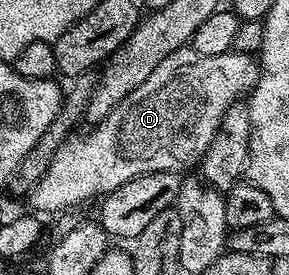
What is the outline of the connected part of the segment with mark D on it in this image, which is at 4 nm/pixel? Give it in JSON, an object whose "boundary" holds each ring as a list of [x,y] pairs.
{"boundary":[[[187,45],[180,48],[176,53],[164,57],[164,61],[160,61],[160,65],[156,65],[156,69],[152,69],[148,81],[144,81],[144,85],[140,85],[140,89],[132,89],[132,93],[128,93],[128,97],[124,97],[124,101],[120,101],[120,105],[116,105],[116,109],[112,113],[108,113],[106,119],[102,119],[89,128],[90,132],[87,135],[71,133],[66,136],[66,140],[60,145],[60,149],[56,149],[56,157],[52,157],[52,165],[48,165],[44,177],[40,177],[40,181],[36,181],[36,185],[29,193],[28,202],[35,207],[31,208],[38,213],[43,213],[42,211],[62,211],[58,213],[66,213],[69,207],[78,207],[81,203],[88,202],[89,199],[96,198],[95,200],[97,200],[99,196],[105,197],[109,195],[117,187],[124,185],[124,181],[132,181],[132,177],[140,177],[157,171],[189,172],[186,170],[193,163],[195,166],[208,149],[208,145],[212,145],[212,137],[216,137],[216,133],[220,129],[220,121],[224,121],[224,113],[228,113],[228,109],[232,104],[239,102],[243,96],[254,90],[254,86],[258,84],[259,70],[260,67],[255,56],[239,55],[235,50],[225,51],[216,57],[204,57],[204,53],[196,53],[193,47]]]}

